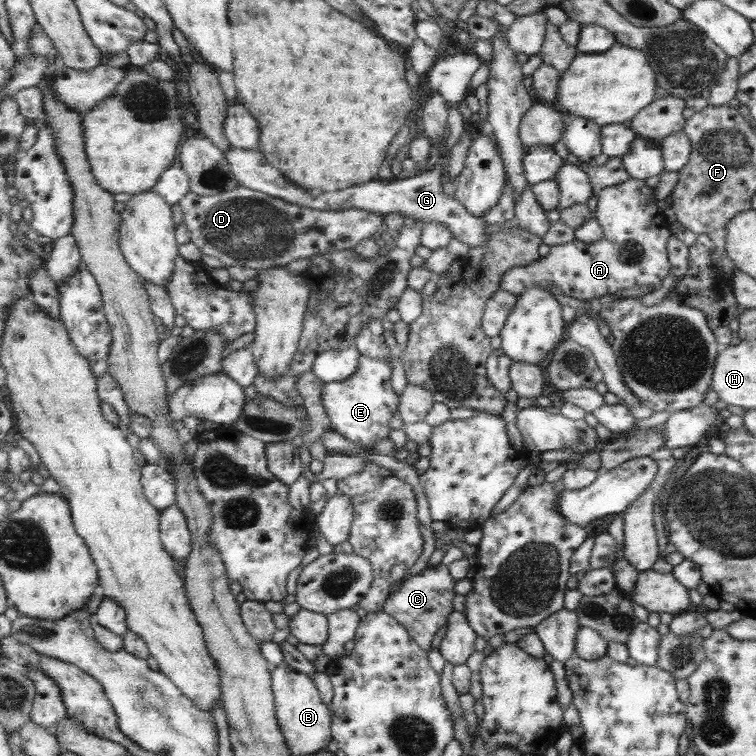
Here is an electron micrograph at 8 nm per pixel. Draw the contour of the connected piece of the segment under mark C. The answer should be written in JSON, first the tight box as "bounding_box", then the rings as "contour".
{"bounding_box":[384,565,458,651],"contour":[[[450,565],[428,566],[421,573],[404,580],[388,599],[384,610],[406,625],[418,644],[432,651],[438,632],[449,624],[450,617],[455,611],[454,598],[458,596],[456,582],[457,578],[452,575]]]}

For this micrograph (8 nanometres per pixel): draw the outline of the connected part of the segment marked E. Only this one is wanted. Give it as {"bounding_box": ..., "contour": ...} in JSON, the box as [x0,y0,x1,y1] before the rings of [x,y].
{"bounding_box":[324,354,401,448],"contour":[[[362,354],[358,372],[338,382],[328,382],[324,390],[324,403],[332,417],[332,429],[350,441],[371,448],[376,443],[390,439],[390,420],[400,411],[401,396],[392,384],[392,364],[380,358]]]}

